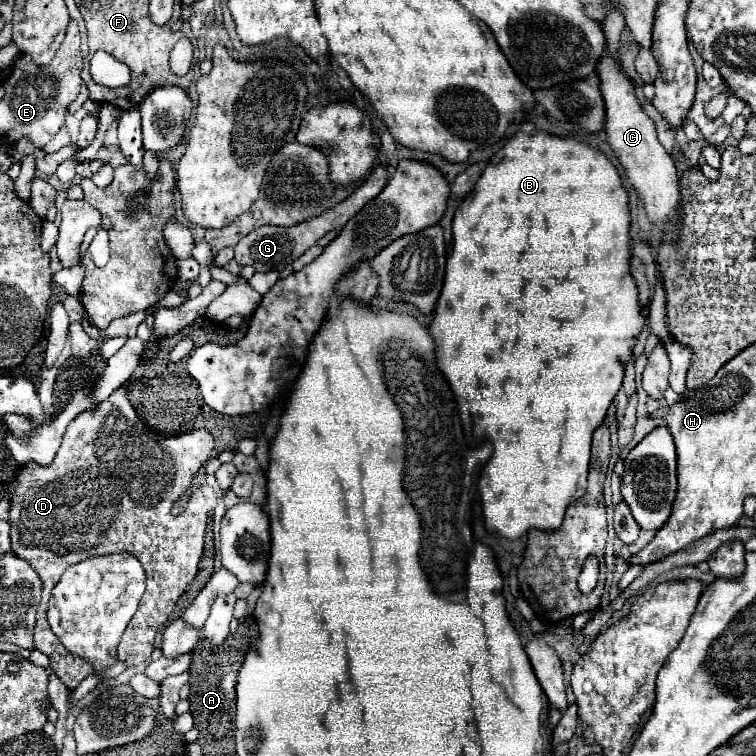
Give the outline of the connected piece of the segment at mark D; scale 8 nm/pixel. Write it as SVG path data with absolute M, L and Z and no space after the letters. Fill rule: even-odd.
M100 402L96 408L82 412L70 422L64 432L62 448L58 450L56 460L50 466L44 468L36 464L26 464L18 474L18 486L14 488L10 510L12 552L28 560L44 582L42 602L34 628L34 648L38 648L50 658L52 672L68 686L68 690L74 690L88 674L92 674L92 666L86 660L68 652L56 638L56 634L52 634L46 620L52 586L56 586L68 566L78 564L80 560L114 552L130 552L132 556L136 556L146 570L146 592L120 640L118 660L126 662L128 666L138 666L146 662L154 650L156 632L168 622L168 616L174 612L180 594L198 574L208 512L214 510L218 496L214 490L198 492L200 488L190 488L190 484L198 470L208 462L214 444L216 442L208 430L194 430L190 434L180 436L164 436L150 426L144 426L144 422L140 422L140 418L136 416L132 404L102 406Z

